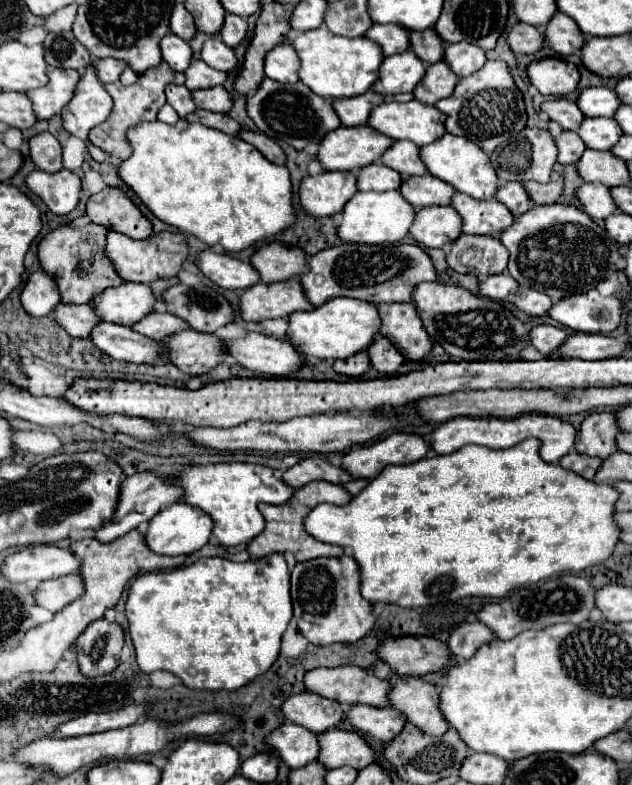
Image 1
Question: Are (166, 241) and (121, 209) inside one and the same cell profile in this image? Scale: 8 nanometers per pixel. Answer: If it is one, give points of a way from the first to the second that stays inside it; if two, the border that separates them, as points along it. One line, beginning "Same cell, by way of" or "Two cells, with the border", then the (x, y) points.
Two cells, with the border (108, 229), (119, 232), (119, 234), (125, 234), (125, 236), (129, 236), (133, 240), (148, 240), (153, 234)

